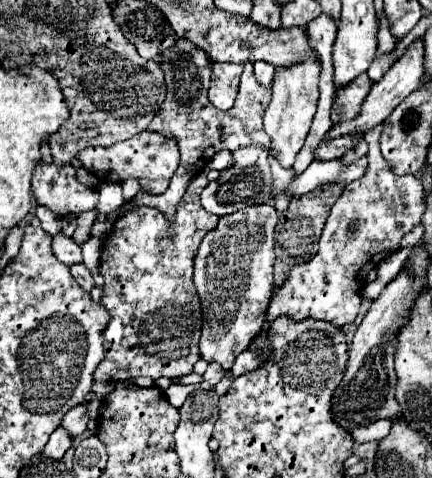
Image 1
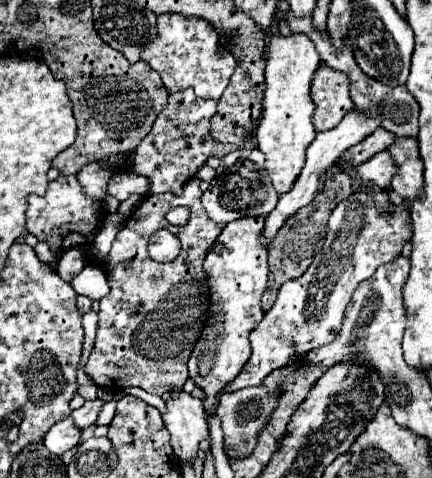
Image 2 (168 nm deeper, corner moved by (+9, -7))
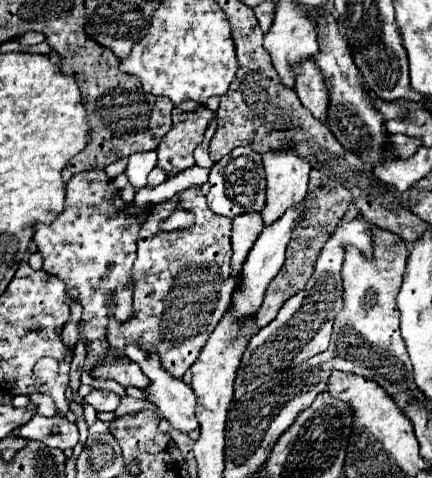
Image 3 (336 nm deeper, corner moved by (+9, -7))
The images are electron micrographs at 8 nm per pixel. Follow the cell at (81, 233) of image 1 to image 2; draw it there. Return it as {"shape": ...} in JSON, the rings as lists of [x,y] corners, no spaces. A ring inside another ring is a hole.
{"shape":[[[72,248],[68,252],[62,254],[58,266],[56,266],[56,272],[66,280],[66,282],[72,282],[72,278],[84,268],[84,260],[82,260],[82,250],[78,248]]]}

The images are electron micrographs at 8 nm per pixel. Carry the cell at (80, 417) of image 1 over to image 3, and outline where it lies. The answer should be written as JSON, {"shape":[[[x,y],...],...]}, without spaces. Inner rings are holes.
{"shape":[[[92,390],[86,398],[84,398],[84,404],[92,404],[96,408],[96,412],[114,412],[116,406],[118,406],[120,398],[118,394],[114,392],[108,392],[108,390]]]}

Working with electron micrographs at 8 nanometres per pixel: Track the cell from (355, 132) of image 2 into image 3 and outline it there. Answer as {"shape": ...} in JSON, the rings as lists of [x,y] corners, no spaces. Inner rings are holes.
{"shape":[[[306,198],[302,200],[302,204],[294,204],[294,208],[288,208],[282,218],[278,218],[278,222],[266,226],[262,230],[262,234],[258,236],[258,240],[254,242],[244,266],[242,266],[242,284],[240,284],[240,292],[234,294],[234,310],[236,310],[236,316],[254,316],[262,304],[262,296],[266,292],[266,286],[270,284],[270,280],[278,274],[278,270],[282,268],[284,264],[284,252],[286,252],[286,246],[288,246],[288,240],[292,236],[292,230],[298,222],[298,216],[302,214],[302,208],[304,208],[304,202]]]}

